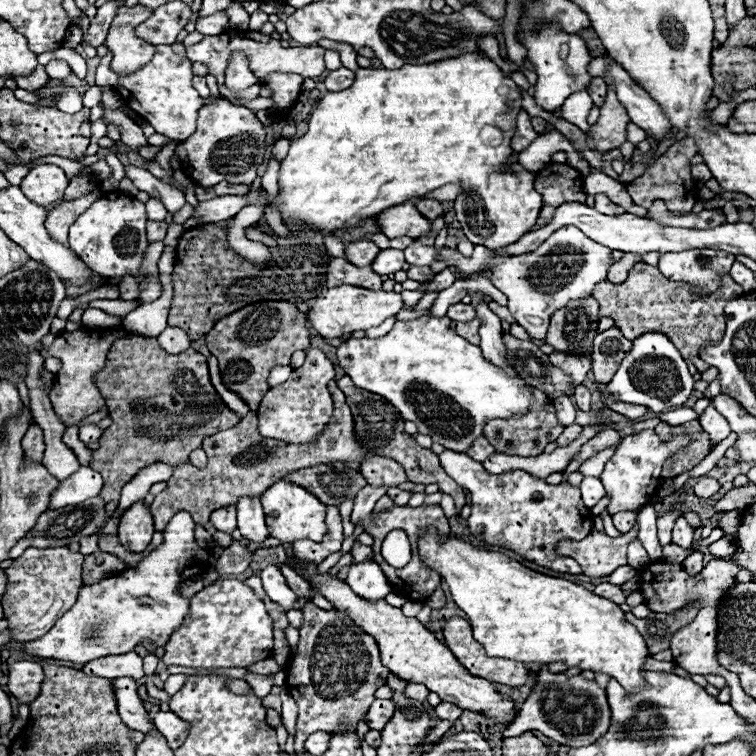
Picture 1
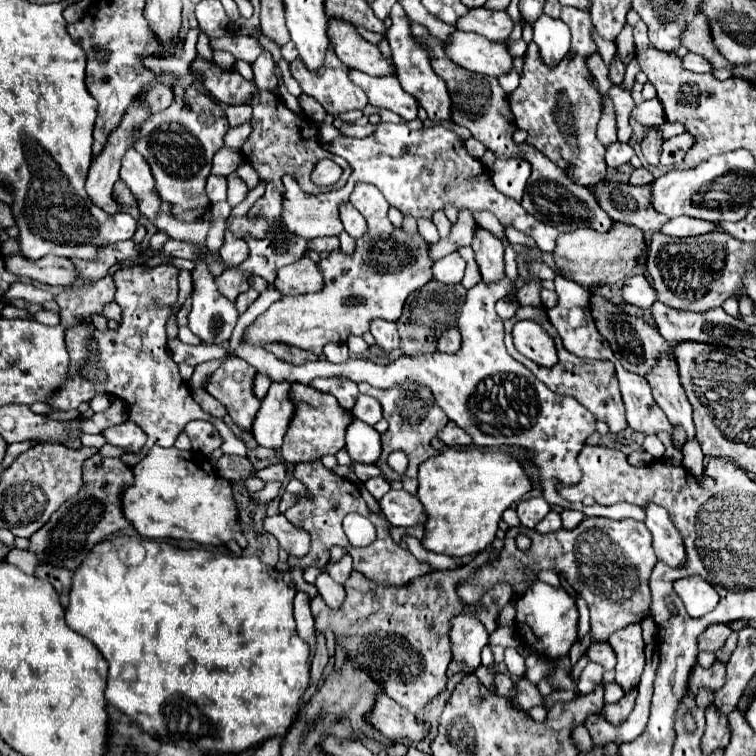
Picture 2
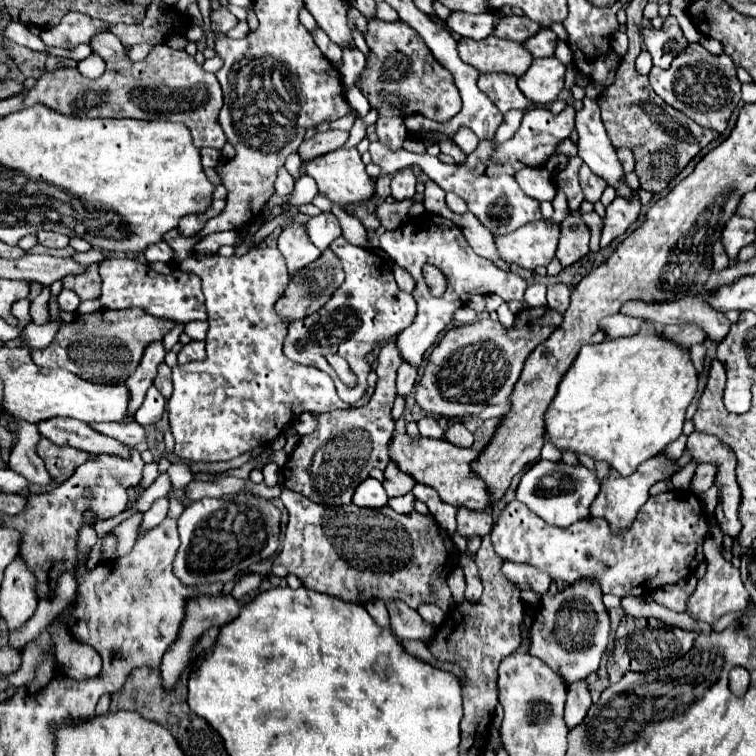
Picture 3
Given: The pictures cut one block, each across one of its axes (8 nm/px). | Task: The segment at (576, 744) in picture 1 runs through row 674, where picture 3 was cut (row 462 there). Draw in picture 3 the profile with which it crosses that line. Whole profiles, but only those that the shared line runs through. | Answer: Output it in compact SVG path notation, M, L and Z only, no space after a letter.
M538 460L520 480L516 490L516 500L524 502L534 514L552 526L568 528L570 524L590 516L590 504L600 492L600 482L596 472L588 470L584 464L566 464L562 460Z

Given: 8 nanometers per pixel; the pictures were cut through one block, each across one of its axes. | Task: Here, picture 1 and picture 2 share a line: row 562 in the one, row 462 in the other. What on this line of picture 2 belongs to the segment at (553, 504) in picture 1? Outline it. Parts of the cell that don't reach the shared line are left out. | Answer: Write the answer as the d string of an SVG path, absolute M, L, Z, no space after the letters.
M504 276L498 282L478 282L474 288L468 290L466 304L462 308L462 314L458 318L458 330L462 334L462 348L456 354L420 354L420 356L400 356L398 360L380 366L370 360L360 360L360 358L348 358L342 364L332 364L332 362L306 362L304 366L294 366L290 362L282 362L274 358L274 354L266 352L264 348L256 346L246 346L246 342L240 342L236 350L230 346L226 348L212 348L212 346L188 346L182 344L178 338L168 340L168 352L174 362L184 362L190 366L202 364L206 360L214 358L224 358L228 352L232 352L238 358L244 358L248 364L252 364L256 370L264 372L270 376L270 380L280 382L300 382L300 384L310 384L312 378L316 376L336 376L336 378L348 378L352 382L368 382L376 388L392 388L392 386L404 386L408 380L418 382L422 386L428 386L436 398L436 404L446 412L446 416L456 422L462 430L466 430L474 444L480 448L494 448L502 444L520 444L528 448L530 456L536 460L542 476L542 488L544 488L544 500L554 506L562 506L566 510L580 510L586 516L602 516L610 520L638 520L644 522L646 512L640 506L632 506L626 502L614 504L614 506L584 506L584 504L572 504L564 500L556 484L578 484L582 470L576 462L584 440L596 430L596 418L590 410L586 410L578 400L570 396L560 396L548 390L526 366L516 362L504 346L504 328L502 320L494 310L494 304L512 292L514 288L520 290L524 286L522 276L516 280L510 280Z

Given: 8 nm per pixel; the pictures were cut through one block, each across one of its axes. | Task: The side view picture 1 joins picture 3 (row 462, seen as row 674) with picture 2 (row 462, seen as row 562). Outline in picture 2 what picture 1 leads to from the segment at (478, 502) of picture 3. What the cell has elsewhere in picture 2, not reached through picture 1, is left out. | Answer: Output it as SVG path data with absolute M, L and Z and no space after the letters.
M294 384L292 386L292 402L296 406L294 418L290 422L288 434L284 436L284 444L282 444L282 458L290 464L298 464L298 462L314 462L320 460L322 456L328 454L336 454L338 450L344 448L344 434L346 428L350 426L350 422L354 420L350 410L342 410L342 406L338 404L338 400L330 394L322 394L310 386L304 384Z

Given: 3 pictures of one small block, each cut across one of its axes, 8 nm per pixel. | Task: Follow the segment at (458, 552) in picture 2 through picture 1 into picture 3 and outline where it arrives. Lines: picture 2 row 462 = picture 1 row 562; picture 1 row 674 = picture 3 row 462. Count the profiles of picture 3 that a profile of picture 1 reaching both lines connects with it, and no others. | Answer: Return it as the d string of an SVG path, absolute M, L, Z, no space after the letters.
M644 322L642 330L638 330L638 334L630 336L630 338L616 338L616 340L604 340L600 344L592 344L592 346L584 346L578 354L578 358L574 360L574 364L570 366L570 370L566 372L566 376L562 378L560 386L558 386L558 394L552 400L550 408L546 410L546 434L548 438L556 444L558 450L572 450L572 452L582 452L582 454L590 454L594 460L606 460L612 468L616 468L622 476L630 476L642 462L646 462L648 458L660 454L670 442L674 442L680 434L682 434L682 426L684 426L684 414L688 404L692 402L694 394L698 388L698 374L696 368L692 364L690 352L688 348L682 348L670 340L666 340L662 336L662 332L658 332L654 328L652 322Z

